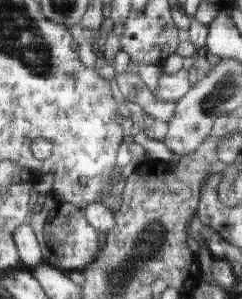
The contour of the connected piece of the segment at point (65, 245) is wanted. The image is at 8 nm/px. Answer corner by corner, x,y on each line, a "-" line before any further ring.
60,202
51,211
43,227
43,236
50,250
49,264
67,271
83,270
96,261
102,251
102,230
92,225
85,209
76,203

